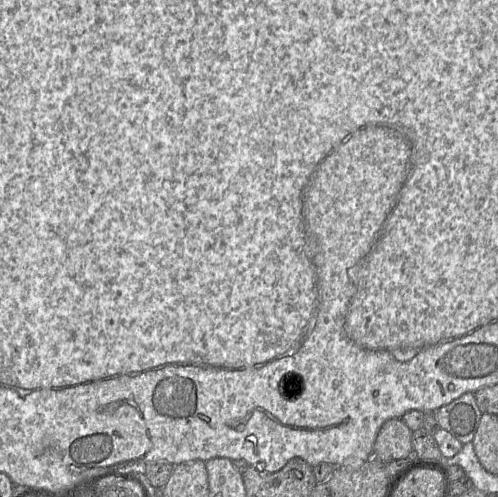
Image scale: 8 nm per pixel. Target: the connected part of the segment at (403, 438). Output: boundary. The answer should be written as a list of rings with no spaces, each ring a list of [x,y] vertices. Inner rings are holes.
[[[391,418],[381,426],[373,448],[373,457],[383,463],[413,457],[413,431],[400,418]]]

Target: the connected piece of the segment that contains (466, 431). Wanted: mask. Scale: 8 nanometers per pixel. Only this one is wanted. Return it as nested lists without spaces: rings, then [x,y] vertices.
[[[467,392],[434,411],[439,427],[448,431],[462,444],[472,442],[482,411],[473,392]]]

